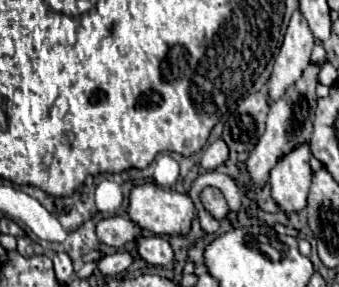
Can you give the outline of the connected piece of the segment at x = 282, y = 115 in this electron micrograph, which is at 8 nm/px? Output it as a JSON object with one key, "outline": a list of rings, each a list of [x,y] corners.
{"outline":[[[310,64],[306,68],[306,72],[302,74],[302,78],[296,82],[296,86],[288,88],[286,96],[282,100],[276,100],[270,104],[266,132],[260,136],[260,140],[252,148],[250,156],[246,158],[246,172],[250,174],[250,180],[254,186],[264,188],[270,178],[270,170],[276,166],[276,162],[280,158],[284,158],[286,154],[290,154],[294,148],[298,148],[310,140],[314,112],[316,112],[316,86],[318,86],[316,76],[318,76],[318,72],[320,72],[320,66]]]}

